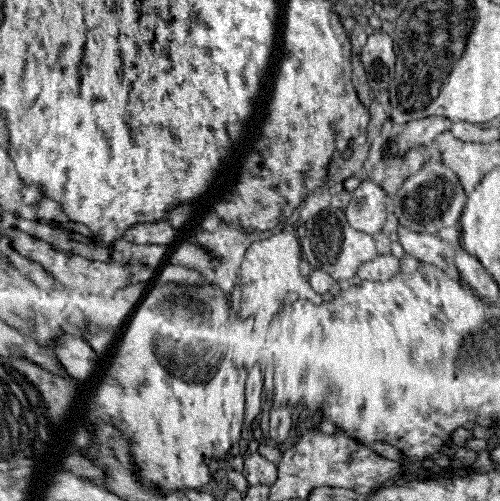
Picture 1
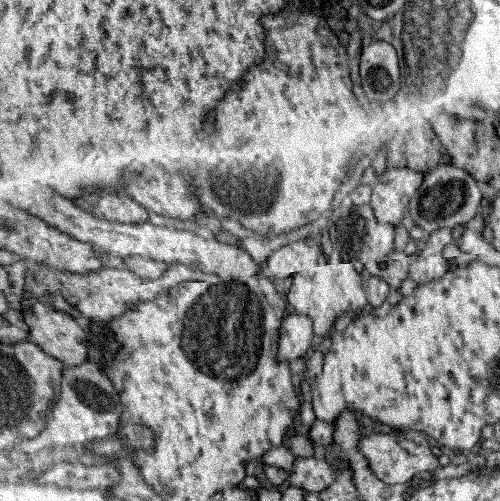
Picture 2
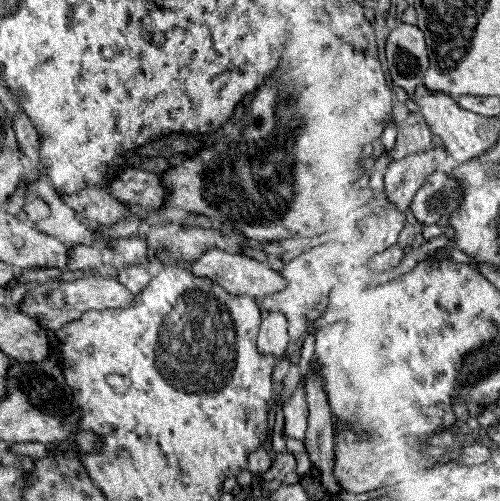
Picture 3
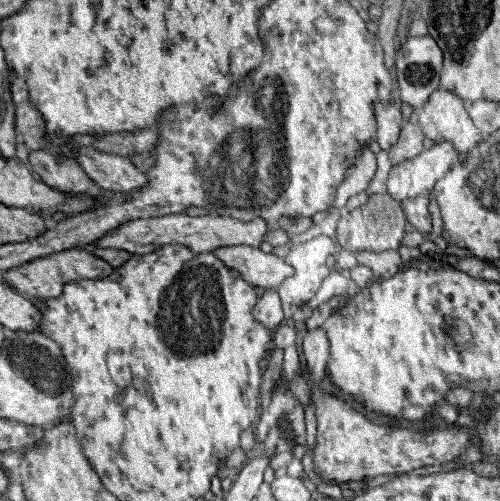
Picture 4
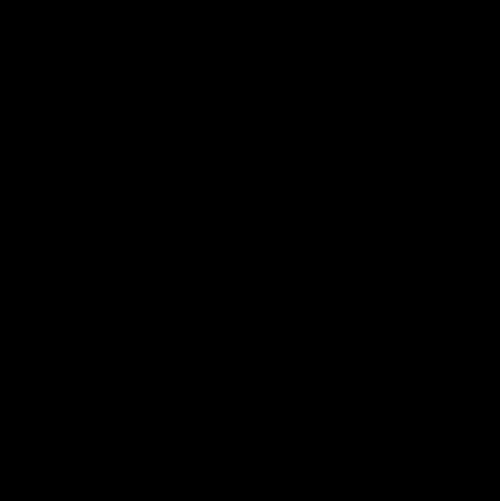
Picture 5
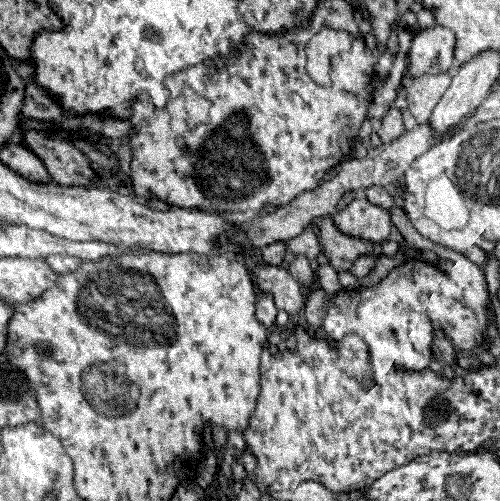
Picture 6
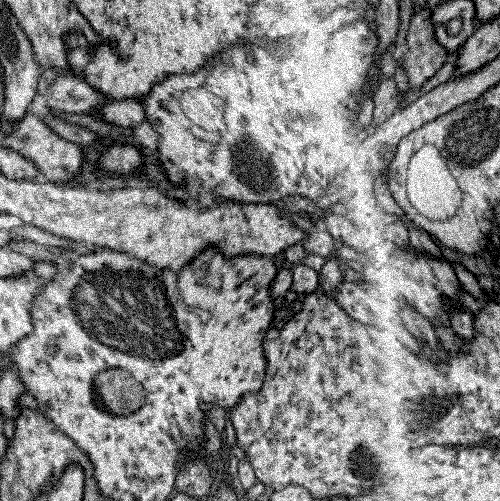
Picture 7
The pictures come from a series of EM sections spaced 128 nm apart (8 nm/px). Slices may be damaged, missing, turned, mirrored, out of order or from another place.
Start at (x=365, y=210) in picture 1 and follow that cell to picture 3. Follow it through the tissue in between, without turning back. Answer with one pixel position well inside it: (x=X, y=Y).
(x=403, y=178)

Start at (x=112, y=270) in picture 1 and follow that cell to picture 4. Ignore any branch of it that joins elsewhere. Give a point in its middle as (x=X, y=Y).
(x=1, y=225)

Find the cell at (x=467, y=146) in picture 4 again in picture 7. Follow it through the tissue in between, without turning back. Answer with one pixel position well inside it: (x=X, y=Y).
(x=426, y=59)

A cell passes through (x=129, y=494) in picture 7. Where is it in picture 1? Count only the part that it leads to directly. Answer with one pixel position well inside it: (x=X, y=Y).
(x=165, y=376)

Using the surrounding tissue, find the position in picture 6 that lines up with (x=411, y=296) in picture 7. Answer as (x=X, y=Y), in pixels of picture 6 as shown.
(x=405, y=309)

